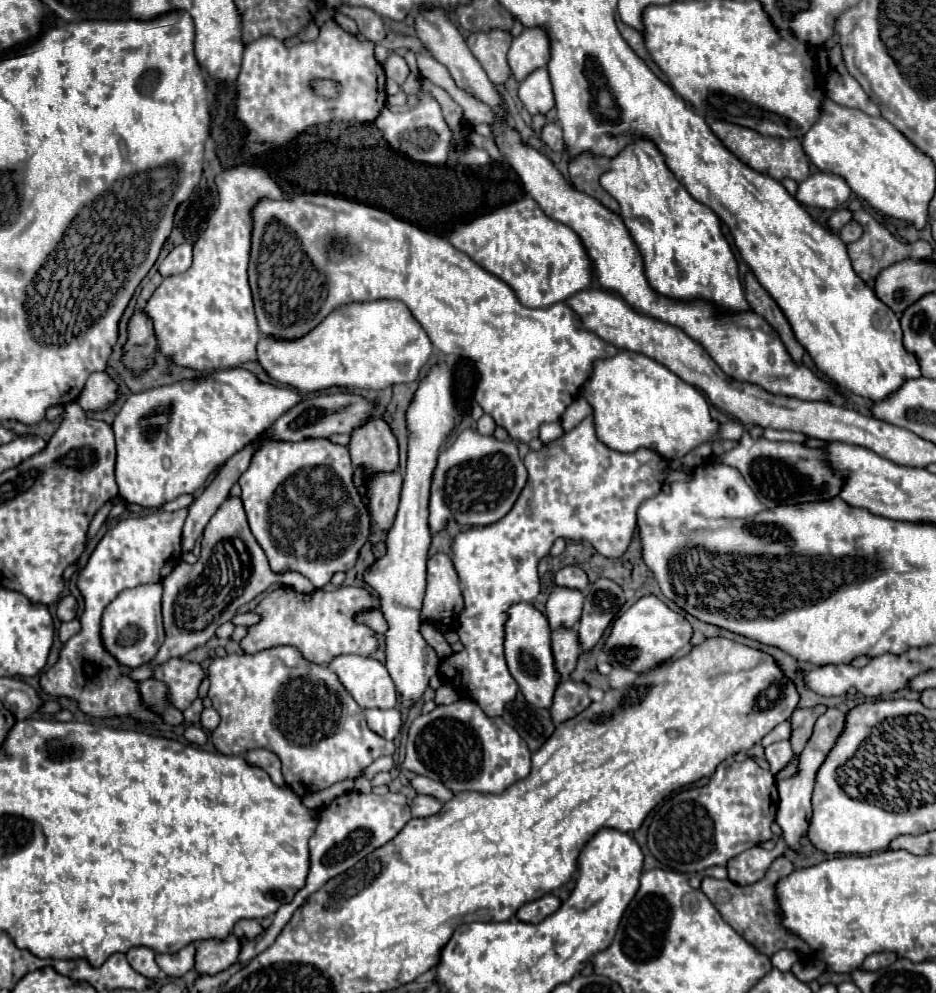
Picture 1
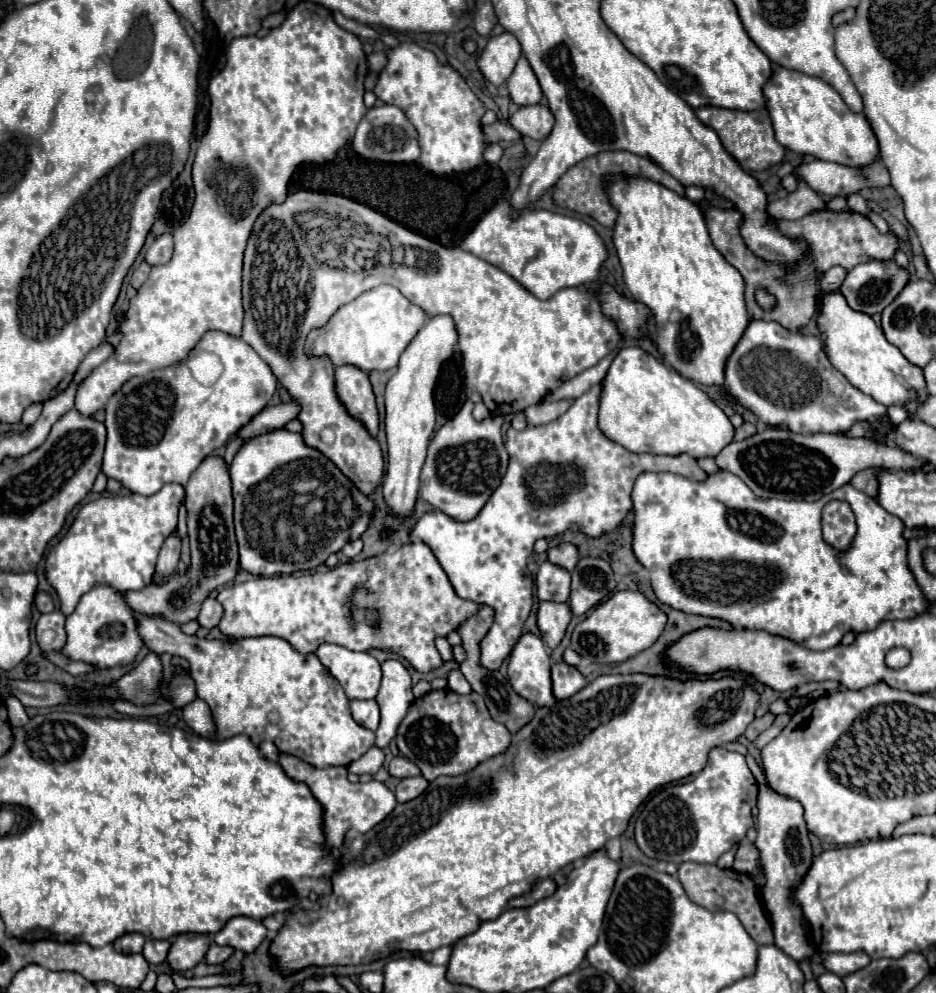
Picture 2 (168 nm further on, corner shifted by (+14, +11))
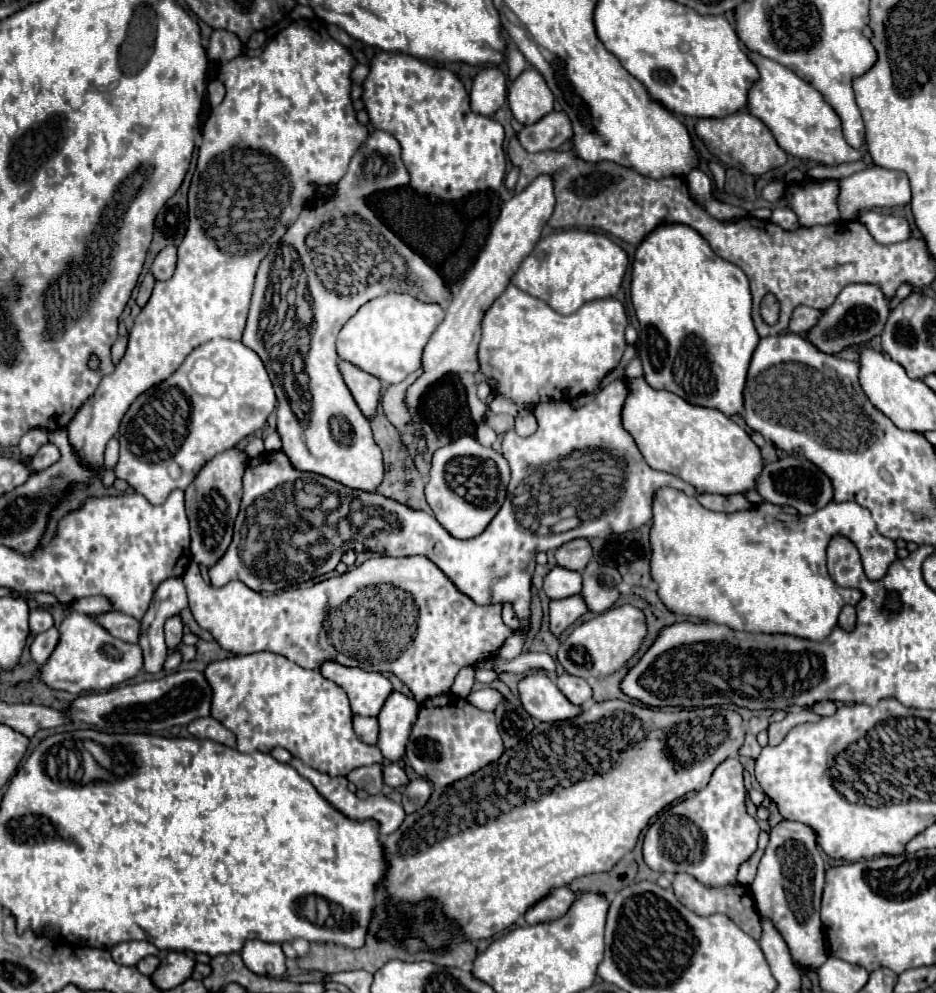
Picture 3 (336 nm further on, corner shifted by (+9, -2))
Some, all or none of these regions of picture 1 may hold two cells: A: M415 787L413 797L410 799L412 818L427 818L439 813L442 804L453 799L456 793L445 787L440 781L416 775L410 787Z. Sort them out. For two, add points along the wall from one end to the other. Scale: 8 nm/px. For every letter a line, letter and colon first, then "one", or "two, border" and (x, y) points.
A: two, border (415, 794), (434, 796), (442, 803)

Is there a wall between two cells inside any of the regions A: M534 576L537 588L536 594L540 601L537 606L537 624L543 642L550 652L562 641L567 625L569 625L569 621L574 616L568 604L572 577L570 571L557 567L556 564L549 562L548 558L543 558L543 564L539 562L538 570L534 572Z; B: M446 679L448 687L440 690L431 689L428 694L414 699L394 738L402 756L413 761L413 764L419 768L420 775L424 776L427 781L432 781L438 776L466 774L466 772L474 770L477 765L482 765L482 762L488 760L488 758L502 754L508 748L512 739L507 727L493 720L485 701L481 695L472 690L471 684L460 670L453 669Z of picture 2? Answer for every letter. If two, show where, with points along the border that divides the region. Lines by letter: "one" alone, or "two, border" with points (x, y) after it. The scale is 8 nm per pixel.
A: two, border (540, 601), (550, 599), (567, 602)
B: two, border (447, 687), (462, 694), (473, 692)

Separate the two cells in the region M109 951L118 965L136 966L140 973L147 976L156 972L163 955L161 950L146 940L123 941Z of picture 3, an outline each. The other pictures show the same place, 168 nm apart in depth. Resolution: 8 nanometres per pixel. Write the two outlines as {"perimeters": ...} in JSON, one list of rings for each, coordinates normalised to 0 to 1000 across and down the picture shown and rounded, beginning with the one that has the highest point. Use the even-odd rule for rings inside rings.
{"perimeters":[[[[156,947],[131,948],[116,956],[121,968],[126,972],[145,973],[151,966],[161,962],[173,963],[172,957]]],[[[167,962],[155,964],[146,970],[145,975],[147,976],[147,978],[150,978],[150,980],[161,983],[165,979],[167,979],[167,976],[169,976],[169,973],[172,970],[172,965],[173,963]]]]}

